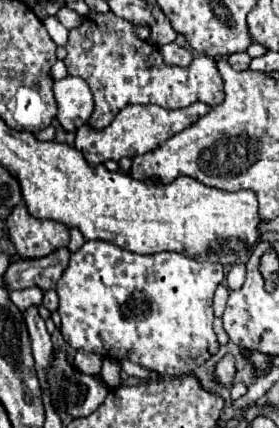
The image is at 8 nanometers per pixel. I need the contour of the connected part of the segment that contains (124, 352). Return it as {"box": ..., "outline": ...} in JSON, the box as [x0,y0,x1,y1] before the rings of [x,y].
{"box":[58,240,224,378],"outline":[[[90,240],[70,256],[70,264],[58,282],[62,336],[76,350],[88,350],[112,360],[130,360],[156,370],[164,378],[176,378],[194,372],[218,352],[212,330],[212,296],[224,280],[220,264],[198,262],[178,252],[158,252],[152,256],[134,254],[106,240]]]}

